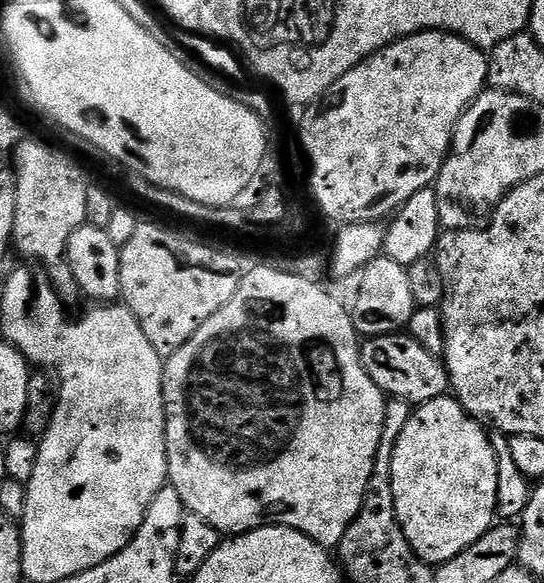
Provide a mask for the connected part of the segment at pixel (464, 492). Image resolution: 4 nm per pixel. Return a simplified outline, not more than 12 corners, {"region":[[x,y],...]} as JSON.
{"region":[[446,393],[391,457],[395,513],[436,565],[494,526],[490,432]]}

